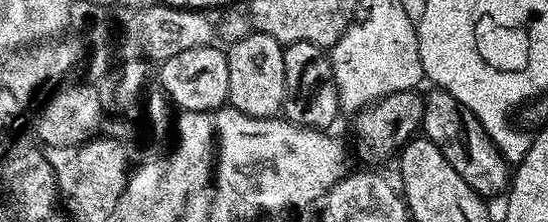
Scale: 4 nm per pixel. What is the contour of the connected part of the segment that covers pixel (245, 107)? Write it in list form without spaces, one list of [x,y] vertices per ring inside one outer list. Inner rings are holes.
[[[251,32],[226,50],[229,105],[253,118],[277,118],[286,105],[284,46],[272,36]]]

